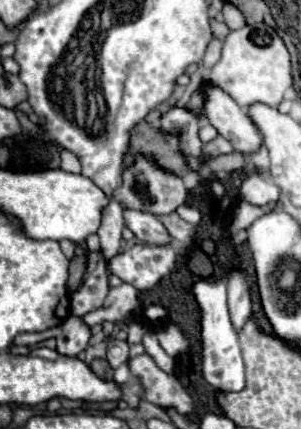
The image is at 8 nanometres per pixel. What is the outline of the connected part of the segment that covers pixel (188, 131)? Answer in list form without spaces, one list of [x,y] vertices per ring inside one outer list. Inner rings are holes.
[[[171,109],[163,115],[161,119],[165,129],[179,129],[179,143],[181,143],[181,151],[183,153],[191,153],[191,147],[195,145],[195,141],[199,143],[197,137],[197,125],[199,125],[199,117],[193,115],[187,109]]]

